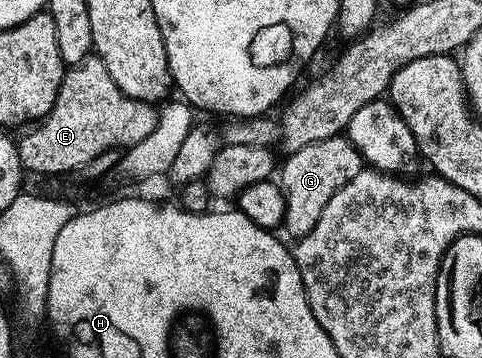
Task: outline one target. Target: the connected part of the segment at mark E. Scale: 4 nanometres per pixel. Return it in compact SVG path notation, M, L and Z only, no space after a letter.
M89 55L85 59L81 59L81 63L70 66L63 74L63 82L57 91L57 99L53 103L53 107L47 112L46 117L42 121L32 124L26 130L27 134L22 138L18 138L17 144L19 147L19 157L23 160L24 170L35 173L69 173L73 170L79 171L83 165L90 162L91 159L101 155L102 152L109 151L110 148L126 147L128 145L136 145L145 139L145 135L149 135L149 131L153 131L153 127L159 118L156 106L149 101L138 101L129 95L125 95L125 91L121 91L121 87L117 87L117 83L113 83L113 75L109 75L109 71L105 71L105 63L101 63L101 59L94 55Z

